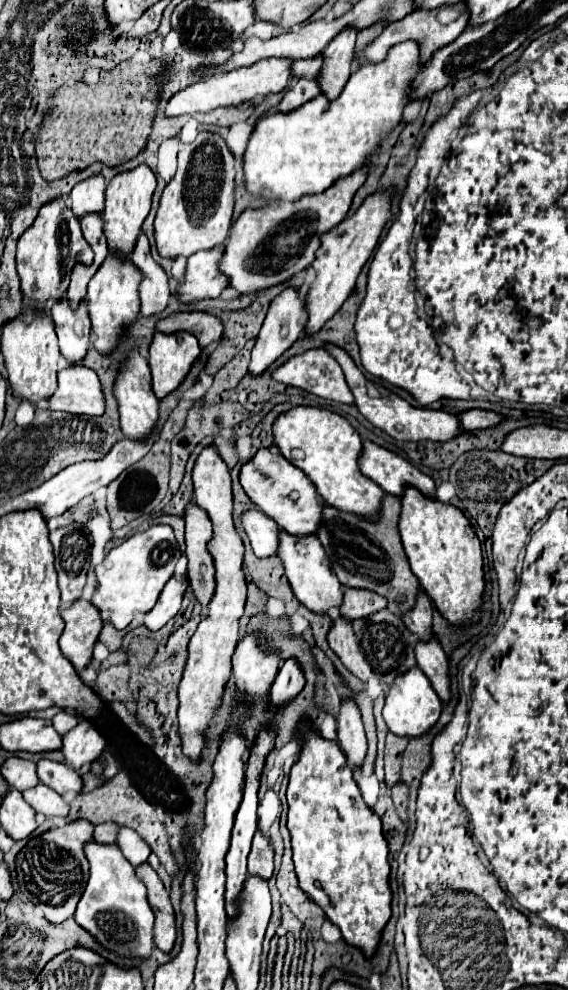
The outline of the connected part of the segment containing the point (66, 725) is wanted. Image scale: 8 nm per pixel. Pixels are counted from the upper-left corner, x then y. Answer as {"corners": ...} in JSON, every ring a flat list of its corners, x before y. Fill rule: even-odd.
{"corners":[[61,711,53,717,53,727,57,729,59,735,65,735,65,729,73,729,77,723,79,723,79,719,75,715,65,713,65,711]]}

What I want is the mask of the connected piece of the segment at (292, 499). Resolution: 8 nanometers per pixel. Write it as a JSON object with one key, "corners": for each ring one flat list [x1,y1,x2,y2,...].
{"corners":[[261,447,247,463,243,463,239,481,251,501,275,523,291,535,309,535,315,533,321,523,321,501,313,483,297,469,293,463,269,447]]}

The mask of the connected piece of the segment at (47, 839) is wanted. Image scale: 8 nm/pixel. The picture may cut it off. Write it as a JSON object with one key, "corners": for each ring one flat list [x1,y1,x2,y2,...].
{"corners":[[85,819,71,821,57,829,47,829,39,837,27,841,27,845,15,857,15,871,19,889,31,903,41,907,45,919,51,923,63,923,75,913,77,901,85,891,89,879,89,863,83,853,83,843,93,839,93,825]]}

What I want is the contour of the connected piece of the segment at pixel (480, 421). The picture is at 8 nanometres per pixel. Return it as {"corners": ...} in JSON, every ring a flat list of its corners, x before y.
{"corners":[[469,409,469,411,461,411,457,415,457,419,461,419,461,425,465,431,475,431,475,429,487,429,497,425,503,417,499,413,493,411,483,411,483,409]]}

